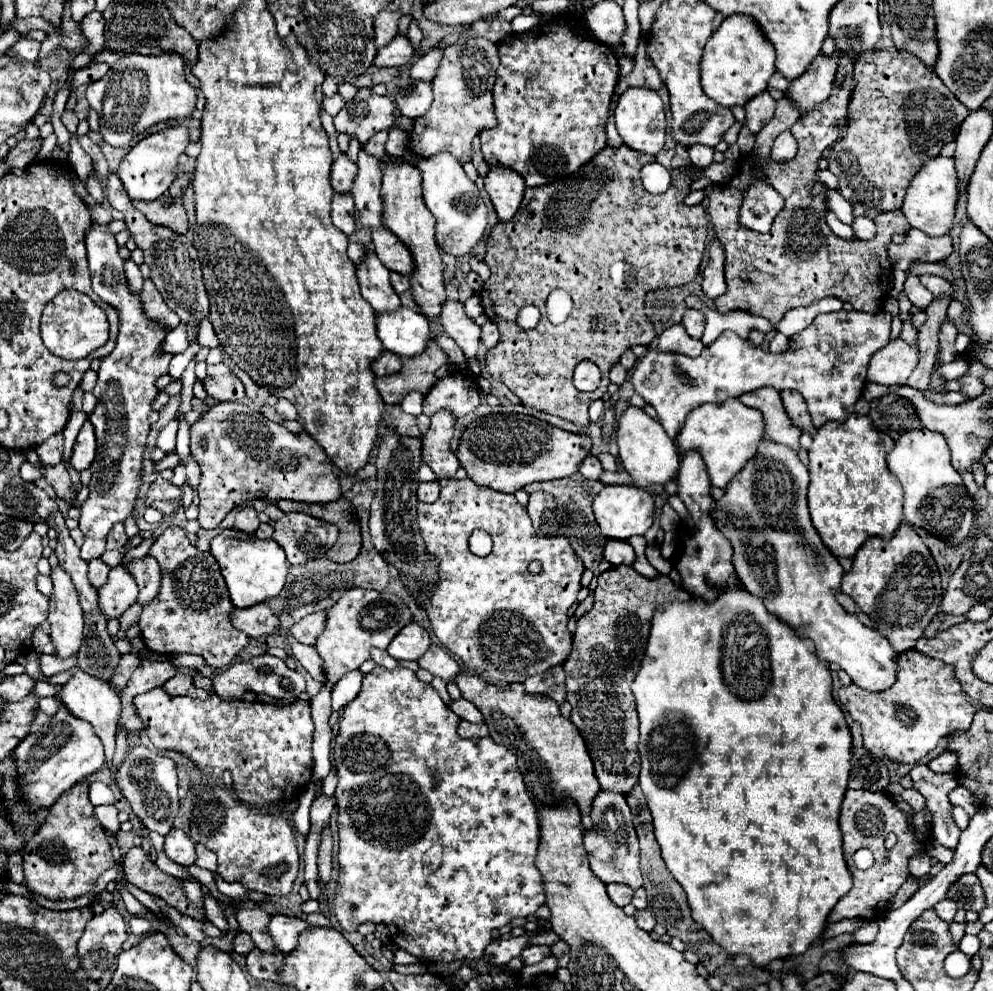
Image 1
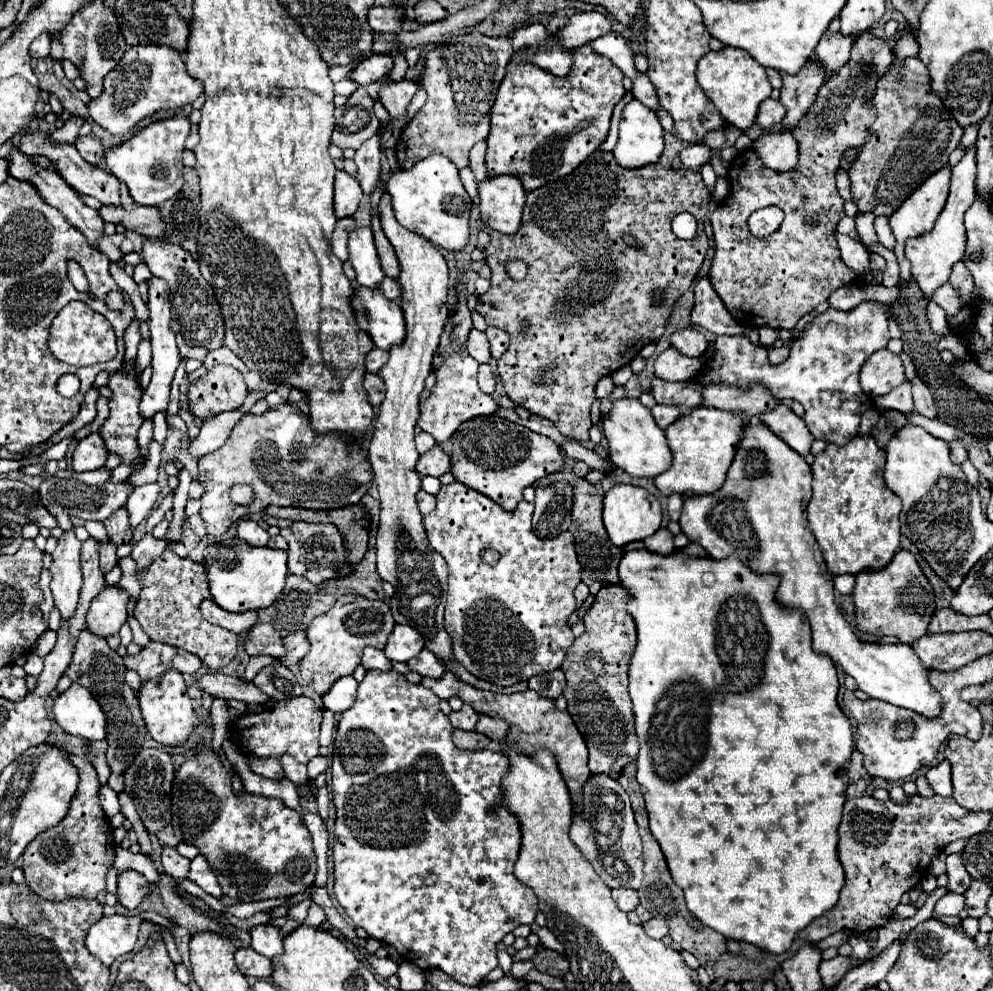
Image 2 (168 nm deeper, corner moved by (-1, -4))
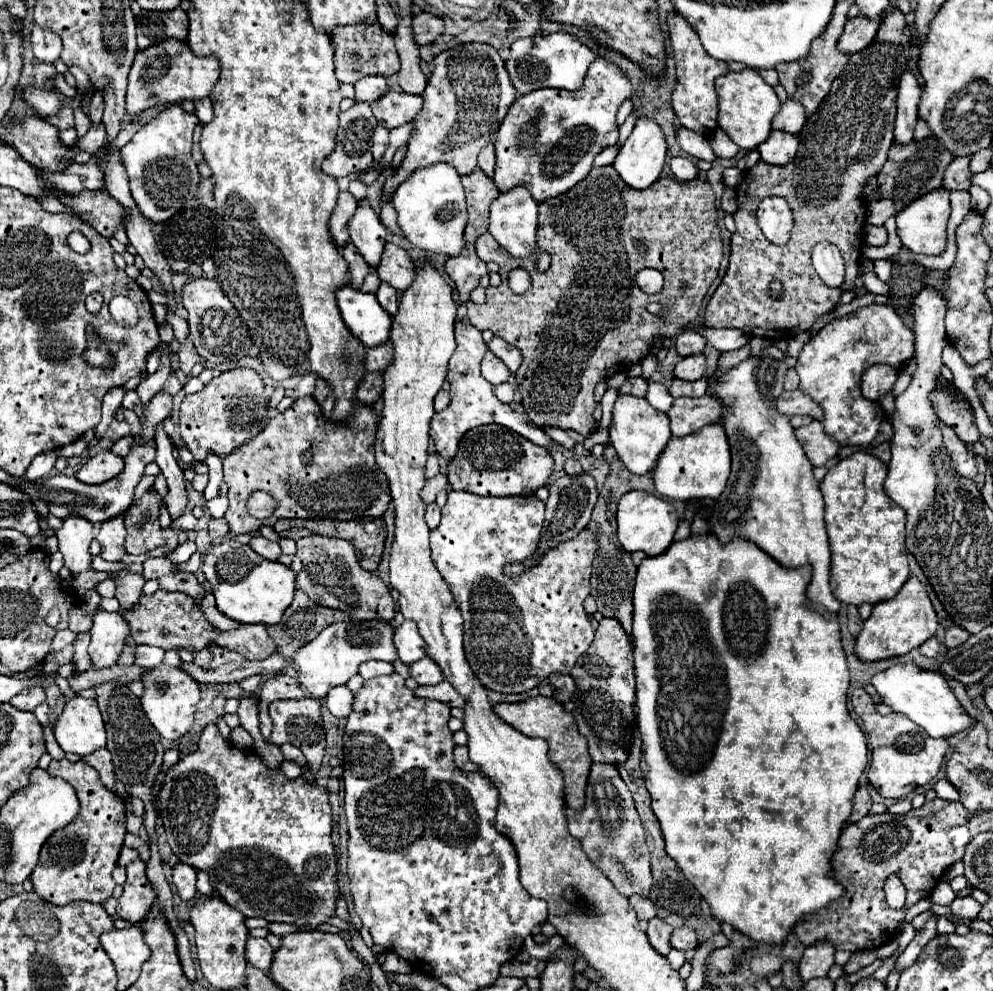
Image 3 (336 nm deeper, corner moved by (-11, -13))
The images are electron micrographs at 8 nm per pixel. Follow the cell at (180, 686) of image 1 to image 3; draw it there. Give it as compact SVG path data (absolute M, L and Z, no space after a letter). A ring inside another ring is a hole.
M305 697L299 701L273 701L269 705L269 713L273 719L273 733L269 743L273 745L283 745L291 743L299 747L309 763L309 769L317 773L321 769L321 759L325 755L325 731L323 731L323 721L321 721L321 703L313 697Z

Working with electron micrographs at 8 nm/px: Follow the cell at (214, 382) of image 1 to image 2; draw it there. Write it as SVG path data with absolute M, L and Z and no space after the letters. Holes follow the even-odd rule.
M213 366L187 388L187 410L201 422L241 406L249 390L233 366Z

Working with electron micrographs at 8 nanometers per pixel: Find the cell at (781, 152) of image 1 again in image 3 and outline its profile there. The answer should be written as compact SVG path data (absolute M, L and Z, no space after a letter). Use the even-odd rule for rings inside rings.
M771 131L769 139L759 145L761 159L769 165L787 165L793 161L799 147L797 135L783 133L783 131Z

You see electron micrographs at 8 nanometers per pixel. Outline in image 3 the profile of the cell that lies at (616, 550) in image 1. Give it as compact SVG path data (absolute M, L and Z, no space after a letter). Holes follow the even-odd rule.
M703 535L671 543L671 547L657 557L645 557L637 567L633 589L633 665L637 679L637 725L643 741L641 771L645 773L645 785L651 795L653 813L657 815L663 829L665 851L677 861L685 879L691 881L701 897L709 903L711 915L719 923L727 923L735 931L771 945L783 943L803 917L815 915L819 909L825 909L843 897L843 885L839 879L831 877L831 859L837 849L843 825L851 815L859 777L867 765L865 735L847 711L849 669L841 647L837 615L821 607L807 605L809 601L805 597L805 587L809 579L809 565L799 569L783 569L749 541L719 545L715 537Z

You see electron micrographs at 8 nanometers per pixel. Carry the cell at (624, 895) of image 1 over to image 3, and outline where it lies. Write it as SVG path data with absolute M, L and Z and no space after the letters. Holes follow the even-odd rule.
M633 895L633 897L629 899L629 903L631 903L631 907L637 911L637 917L639 917L639 919L649 921L649 919L655 917L655 905L651 905L651 901L649 901L647 897Z

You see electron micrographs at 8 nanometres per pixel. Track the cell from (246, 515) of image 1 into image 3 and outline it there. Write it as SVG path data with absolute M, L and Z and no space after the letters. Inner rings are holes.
M255 535L249 545L251 545L251 549L255 553L259 553L263 559L269 559L269 561L277 561L277 557L281 555L279 543L273 543L273 541L265 539L263 535Z

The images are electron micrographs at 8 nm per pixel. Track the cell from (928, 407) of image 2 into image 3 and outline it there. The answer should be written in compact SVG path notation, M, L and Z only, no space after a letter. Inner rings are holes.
M939 421L939 429L943 433L943 443L951 455L951 461L955 465L955 469L963 475L963 477L975 477L977 475L977 465L975 465L975 455L959 441L959 437L955 435L955 431L945 425L943 421Z

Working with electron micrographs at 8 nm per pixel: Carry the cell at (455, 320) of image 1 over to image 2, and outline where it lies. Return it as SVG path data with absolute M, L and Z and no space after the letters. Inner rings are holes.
M473 328L471 334L469 334L467 350L469 350L469 354L471 354L479 364L485 364L485 362L491 360L491 354L489 354L489 342L487 342L485 332L479 332L479 330Z

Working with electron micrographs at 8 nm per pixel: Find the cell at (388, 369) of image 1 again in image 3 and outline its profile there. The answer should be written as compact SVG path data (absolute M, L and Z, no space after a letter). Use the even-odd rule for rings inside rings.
M383 345L381 349L369 349L365 367L369 373L385 373L385 369L393 363L393 345Z

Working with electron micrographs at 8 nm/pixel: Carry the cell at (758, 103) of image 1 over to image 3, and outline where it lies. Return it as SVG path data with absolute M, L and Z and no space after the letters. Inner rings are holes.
M785 101L781 105L781 111L773 117L773 129L781 129L787 133L799 133L805 125L805 111L803 105L799 105L797 101Z

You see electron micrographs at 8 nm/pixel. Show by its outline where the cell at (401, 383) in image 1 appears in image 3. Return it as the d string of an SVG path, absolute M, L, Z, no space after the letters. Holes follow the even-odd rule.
M367 373L367 377L361 381L359 389L357 389L357 399L363 403L363 405L369 405L373 407L375 401L381 397L381 389L383 389L383 377L381 373L373 375L373 373Z

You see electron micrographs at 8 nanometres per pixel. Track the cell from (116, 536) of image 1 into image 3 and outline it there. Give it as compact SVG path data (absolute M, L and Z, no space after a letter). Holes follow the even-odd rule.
M145 493L139 501L131 505L125 513L125 551L127 553L147 553L153 547L163 545L161 525L159 525L159 495Z

